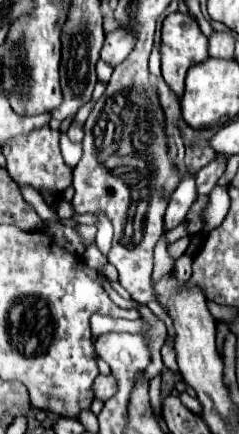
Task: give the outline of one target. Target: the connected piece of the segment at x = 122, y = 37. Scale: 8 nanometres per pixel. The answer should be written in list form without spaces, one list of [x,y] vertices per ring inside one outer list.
[[[115,29],[105,35],[105,45],[101,49],[101,57],[113,67],[119,65],[135,47],[135,33],[127,33],[127,29]]]

